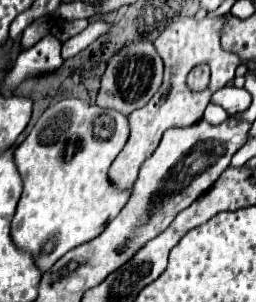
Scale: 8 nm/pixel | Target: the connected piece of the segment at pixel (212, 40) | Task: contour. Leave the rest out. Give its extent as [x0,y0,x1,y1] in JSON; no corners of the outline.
[108,16,240,190]

